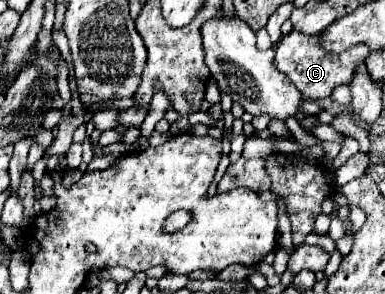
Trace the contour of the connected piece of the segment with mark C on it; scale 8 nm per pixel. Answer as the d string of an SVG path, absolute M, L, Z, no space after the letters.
M291 31L287 37L283 37L275 47L275 67L285 73L291 83L305 95L305 99L327 99L331 97L333 89L339 85L349 85L353 79L355 67L365 61L369 55L369 49L365 45L355 45L337 55L327 53L319 47L319 37L307 37L299 31Z

